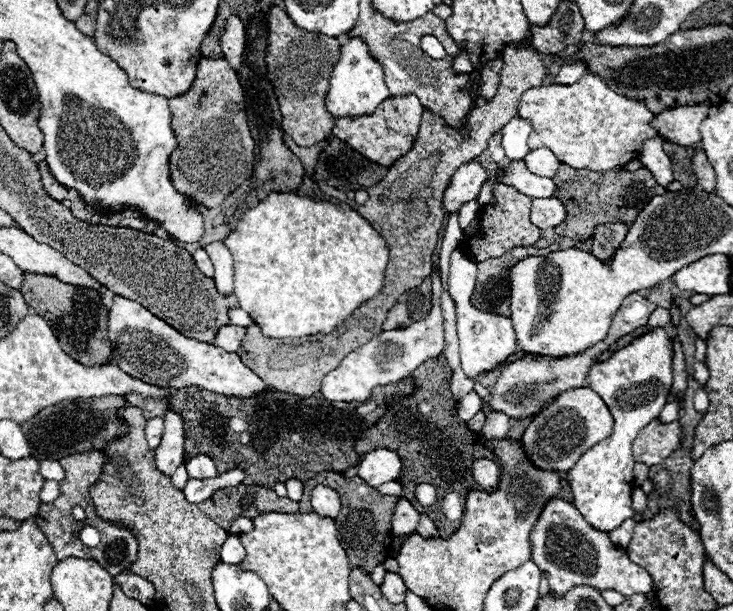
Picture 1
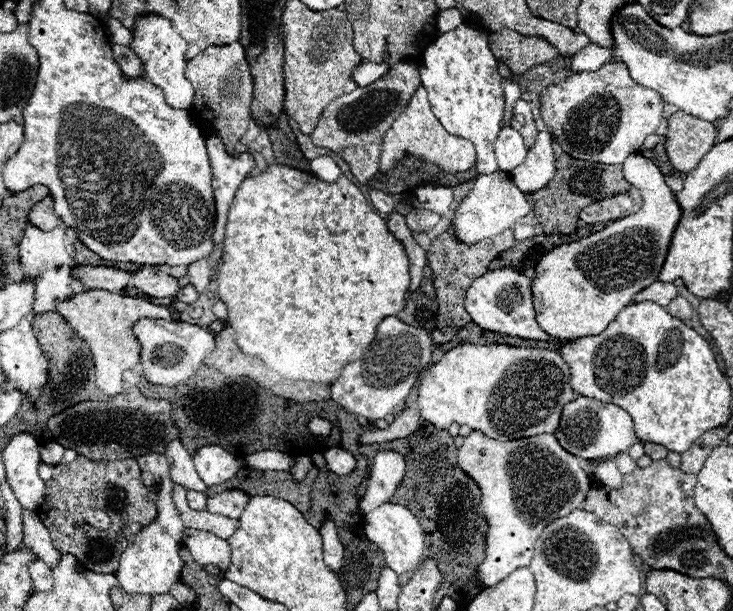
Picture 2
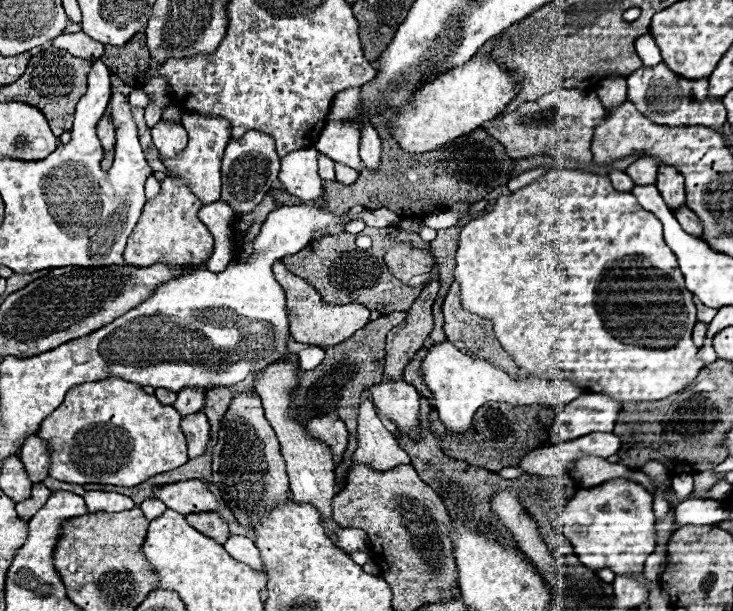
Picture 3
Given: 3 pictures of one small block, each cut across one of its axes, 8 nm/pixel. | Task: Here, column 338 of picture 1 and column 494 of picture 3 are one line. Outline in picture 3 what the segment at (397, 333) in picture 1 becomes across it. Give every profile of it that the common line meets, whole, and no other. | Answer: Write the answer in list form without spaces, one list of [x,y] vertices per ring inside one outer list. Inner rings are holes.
[[[450,342],[438,344],[432,348],[432,352],[428,352],[426,362],[422,362],[422,372],[428,388],[436,398],[436,410],[440,412],[440,422],[452,434],[464,434],[470,428],[470,420],[474,412],[486,402],[508,402],[510,406],[542,404],[542,406],[560,408],[576,400],[580,394],[588,392],[576,386],[570,378],[562,378],[562,376],[540,378],[534,374],[526,374],[518,380],[512,380],[502,368],[494,366],[492,362],[472,358],[460,352]]]

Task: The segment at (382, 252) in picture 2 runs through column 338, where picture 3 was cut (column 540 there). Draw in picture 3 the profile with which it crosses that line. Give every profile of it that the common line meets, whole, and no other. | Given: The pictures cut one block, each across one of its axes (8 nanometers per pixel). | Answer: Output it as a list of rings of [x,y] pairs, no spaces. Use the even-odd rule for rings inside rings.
[[[550,170],[546,176],[530,182],[518,192],[498,198],[490,212],[468,222],[462,228],[454,276],[460,282],[462,306],[478,316],[492,320],[496,338],[500,340],[504,350],[514,358],[518,368],[532,372],[536,376],[544,378],[546,374],[568,372],[582,388],[590,392],[606,394],[618,402],[648,402],[662,400],[680,392],[704,368],[704,362],[696,358],[698,348],[692,342],[692,328],[698,322],[696,306],[692,294],[684,286],[684,276],[678,268],[676,256],[664,240],[662,222],[652,212],[646,212],[630,192],[614,190],[610,180],[604,176],[580,170]]]

